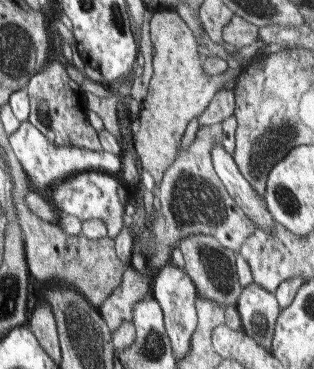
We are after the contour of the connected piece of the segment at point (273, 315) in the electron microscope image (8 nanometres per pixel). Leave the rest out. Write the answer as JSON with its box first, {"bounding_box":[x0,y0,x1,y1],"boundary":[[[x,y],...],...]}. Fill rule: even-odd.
{"bounding_box":[235,282,280,353],"boundary":[[[253,282],[242,289],[235,305],[243,322],[242,331],[272,353],[273,332],[280,314],[275,294]]]}

